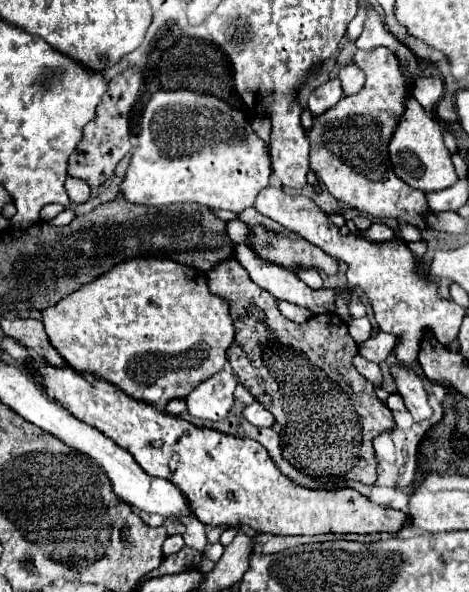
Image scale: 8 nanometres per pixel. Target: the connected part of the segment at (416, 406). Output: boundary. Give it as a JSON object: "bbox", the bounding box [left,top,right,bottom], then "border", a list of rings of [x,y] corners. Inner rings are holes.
{"bbox":[390,365,432,421],"border":[[[392,365],[390,367],[392,379],[398,387],[398,393],[404,399],[406,409],[412,413],[414,421],[424,421],[432,415],[432,407],[428,405],[426,391],[422,387],[422,379],[406,365]]]}

